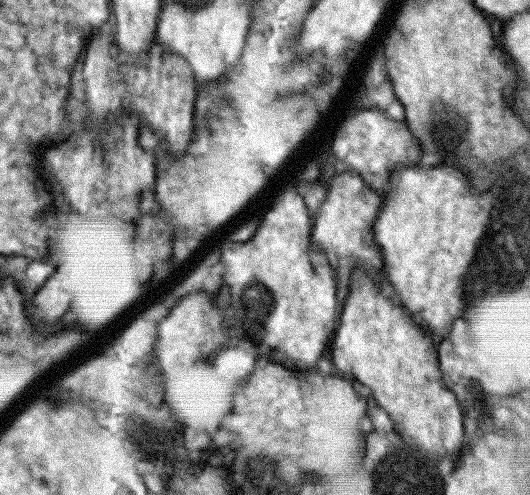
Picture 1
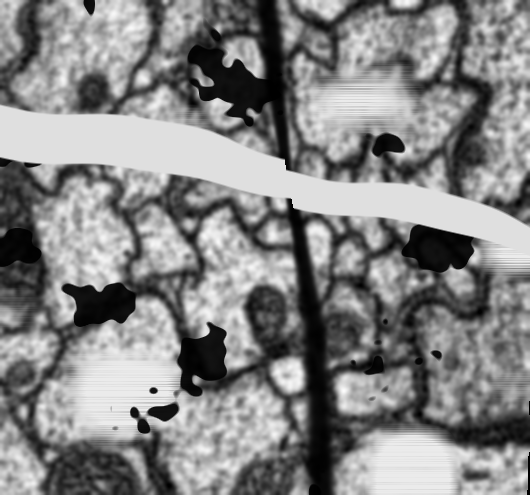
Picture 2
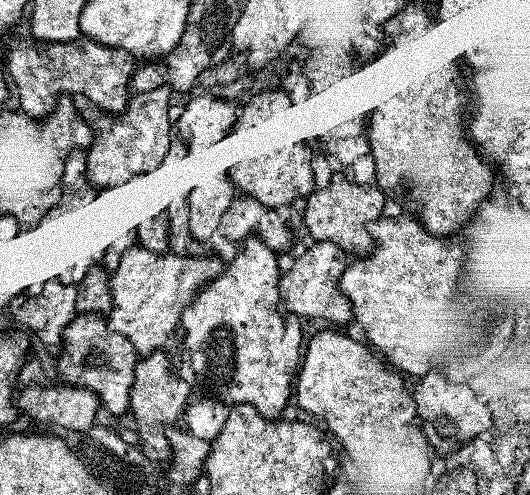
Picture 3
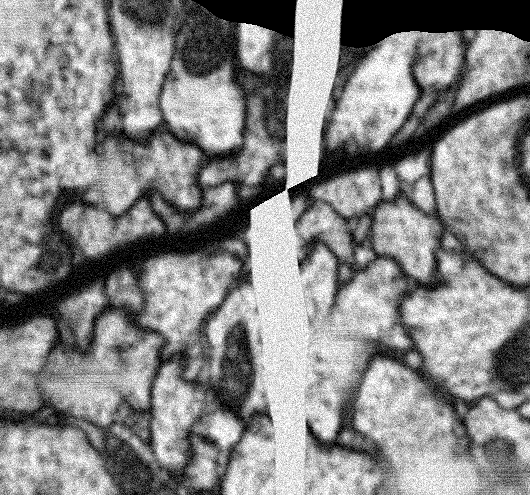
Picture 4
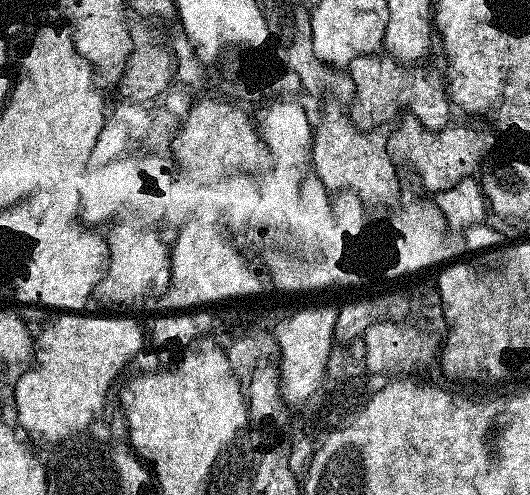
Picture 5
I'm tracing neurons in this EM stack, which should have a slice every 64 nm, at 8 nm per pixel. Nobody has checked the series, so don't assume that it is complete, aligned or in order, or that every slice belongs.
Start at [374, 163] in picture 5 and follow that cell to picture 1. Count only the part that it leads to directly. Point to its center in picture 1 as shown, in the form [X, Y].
[194, 189]

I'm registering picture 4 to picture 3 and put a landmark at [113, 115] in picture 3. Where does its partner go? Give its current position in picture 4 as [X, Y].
[187, 202]

